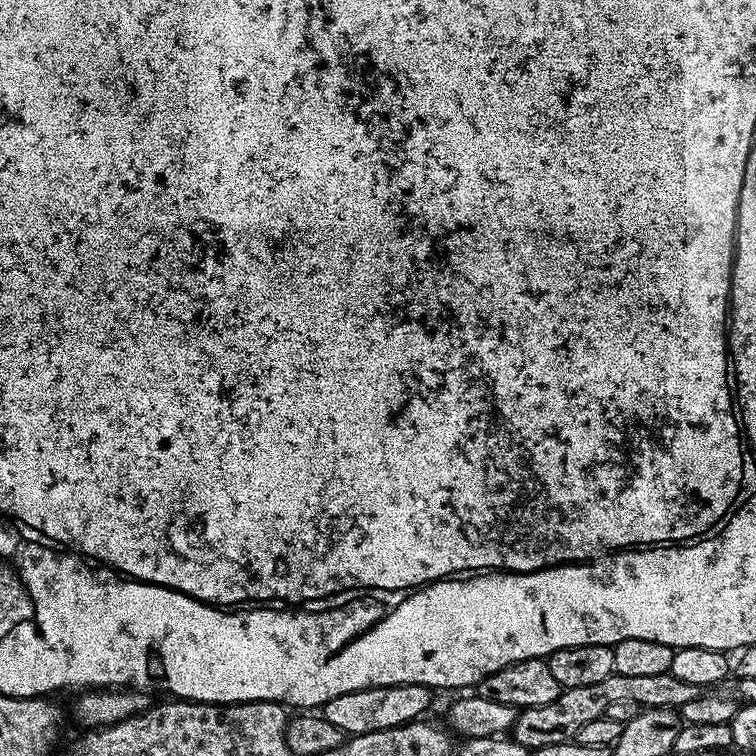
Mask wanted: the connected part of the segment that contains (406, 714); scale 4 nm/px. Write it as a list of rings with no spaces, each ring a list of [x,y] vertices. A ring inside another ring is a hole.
[[[386,684],[377,688],[363,688],[348,694],[338,694],[322,706],[326,722],[338,726],[348,736],[370,734],[374,730],[386,730],[402,726],[423,717],[432,704],[433,689],[418,684]]]

